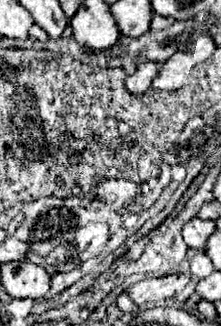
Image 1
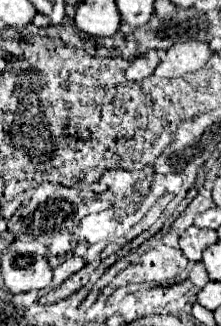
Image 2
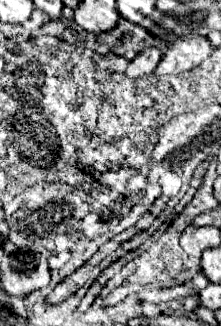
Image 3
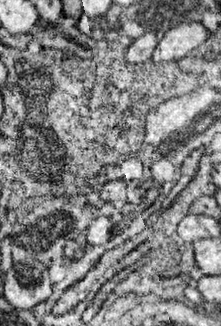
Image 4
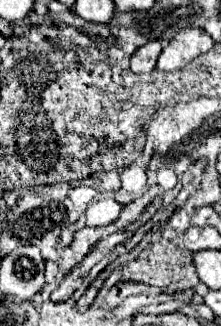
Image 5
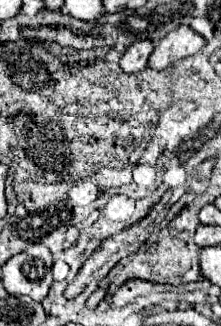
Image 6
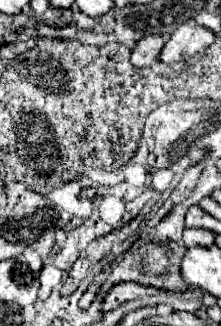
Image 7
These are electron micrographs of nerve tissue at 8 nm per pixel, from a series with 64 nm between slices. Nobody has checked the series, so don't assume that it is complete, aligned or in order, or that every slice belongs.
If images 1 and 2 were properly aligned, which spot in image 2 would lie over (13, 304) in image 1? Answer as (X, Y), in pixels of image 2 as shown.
(16, 295)

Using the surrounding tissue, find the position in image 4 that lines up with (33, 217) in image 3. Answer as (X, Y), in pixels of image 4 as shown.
(37, 228)

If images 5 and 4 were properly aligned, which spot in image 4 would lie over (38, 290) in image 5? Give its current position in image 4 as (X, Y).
(42, 301)

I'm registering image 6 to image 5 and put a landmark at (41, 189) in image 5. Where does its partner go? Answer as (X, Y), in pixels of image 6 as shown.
(51, 187)

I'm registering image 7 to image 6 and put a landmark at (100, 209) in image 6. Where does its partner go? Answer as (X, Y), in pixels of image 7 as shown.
(90, 211)

